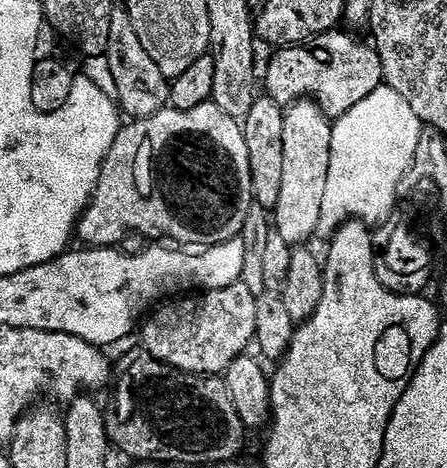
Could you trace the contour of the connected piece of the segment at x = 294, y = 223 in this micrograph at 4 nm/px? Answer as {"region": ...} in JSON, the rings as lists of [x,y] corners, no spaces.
{"region":[[[298,100],[285,108],[283,187],[275,209],[275,231],[290,246],[304,245],[317,236],[319,214],[323,211],[323,193],[327,190],[327,170],[331,170],[332,133],[330,117],[312,100]]]}

